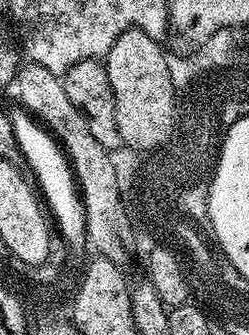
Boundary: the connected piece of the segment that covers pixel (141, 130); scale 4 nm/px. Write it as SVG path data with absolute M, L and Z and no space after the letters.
M129 29L124 31L124 35L120 35L120 39L116 39L116 43L112 43L104 58L108 82L114 83L114 90L117 93L119 135L131 150L137 146L144 148L155 145L170 133L171 67L167 61L167 50L162 50L162 47L144 31Z

